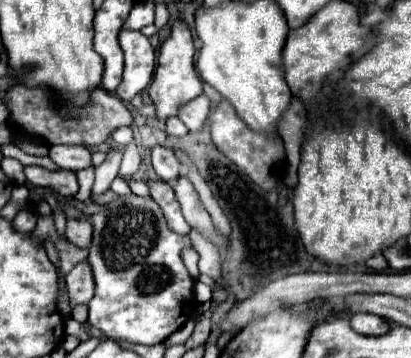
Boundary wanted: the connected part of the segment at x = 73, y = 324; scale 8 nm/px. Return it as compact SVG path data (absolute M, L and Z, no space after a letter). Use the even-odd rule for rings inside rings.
M68 319L65 324L65 333L67 335L73 335L79 339L80 342L88 340L89 334L86 333L82 324L75 321L74 319Z

